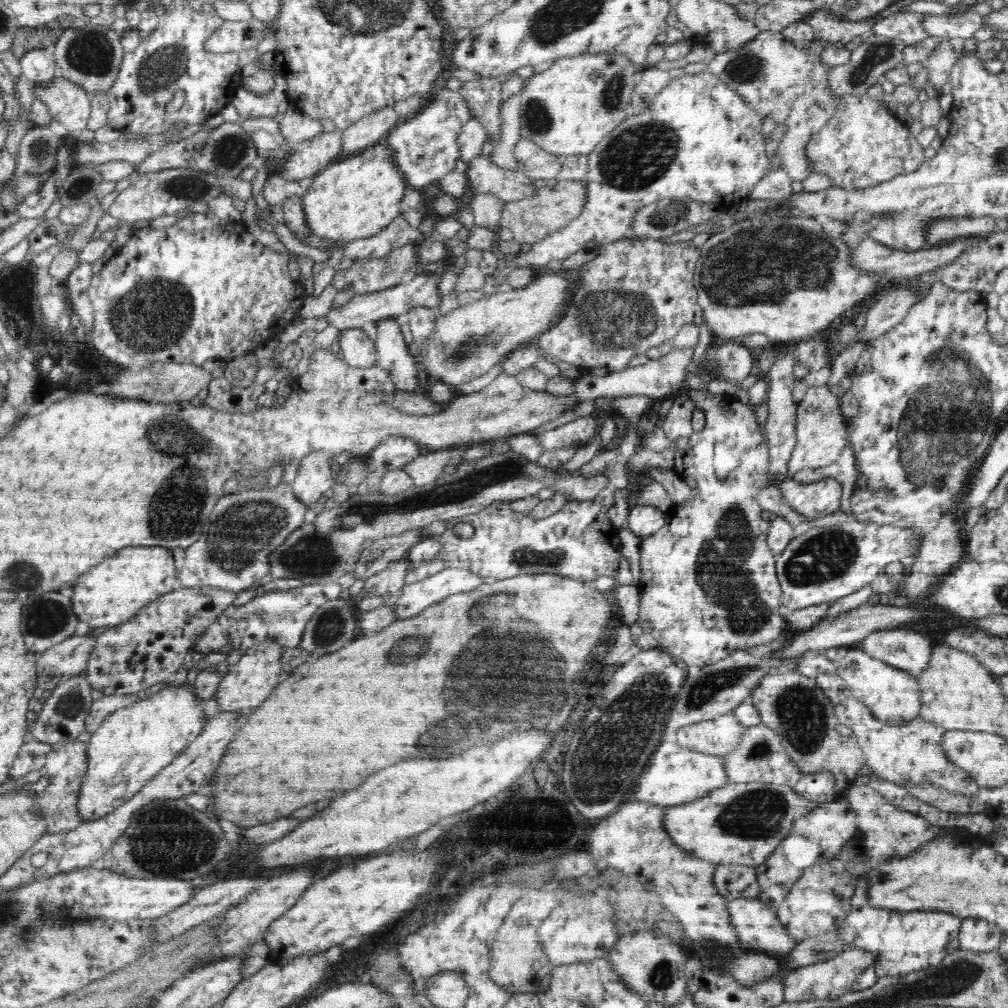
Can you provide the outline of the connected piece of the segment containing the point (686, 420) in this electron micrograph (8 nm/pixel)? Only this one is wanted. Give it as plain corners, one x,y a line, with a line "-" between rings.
685,392
674,400
662,422
665,436
669,440
676,442
681,437
694,434
691,423
694,410
696,405

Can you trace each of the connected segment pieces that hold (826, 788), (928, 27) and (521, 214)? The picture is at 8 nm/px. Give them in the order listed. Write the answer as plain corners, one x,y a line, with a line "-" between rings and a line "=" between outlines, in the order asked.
828,771
805,773
801,779
792,786
794,792
806,797
810,801
823,804
834,800
836,777
=
973,11
955,16
928,14
922,22
922,27
929,37
942,39
971,39
983,25
986,25
986,17
=
586,178
581,181
560,181
554,187
541,187
533,189
531,196
505,203
506,210
512,210
516,216
516,222
512,222
510,230
514,232
514,238
522,244
523,247
529,247
536,241
554,234
562,227
568,226
577,216
580,216
583,206
585,205
587,181

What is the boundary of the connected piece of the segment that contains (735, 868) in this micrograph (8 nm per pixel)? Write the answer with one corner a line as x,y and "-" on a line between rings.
742,864
717,865
713,881
719,894
727,900
756,899
759,894
755,867

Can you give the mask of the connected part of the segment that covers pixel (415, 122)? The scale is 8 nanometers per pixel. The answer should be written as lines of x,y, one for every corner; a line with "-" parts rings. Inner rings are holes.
445,87
436,94
428,108
400,122
384,136
382,142
392,151
395,168
406,178
408,187
421,191
433,188
445,174
455,169
459,158
459,132
463,124
473,117
460,92

